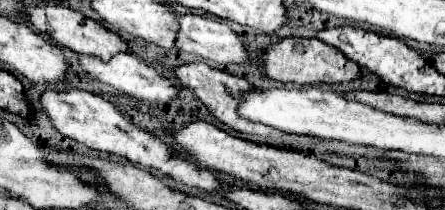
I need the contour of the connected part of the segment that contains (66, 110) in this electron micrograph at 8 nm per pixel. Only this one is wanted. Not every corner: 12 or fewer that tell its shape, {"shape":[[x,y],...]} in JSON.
{"shape":[[45,88],[45,114],[87,148],[153,166],[213,192],[211,170],[167,144],[99,94]]}

